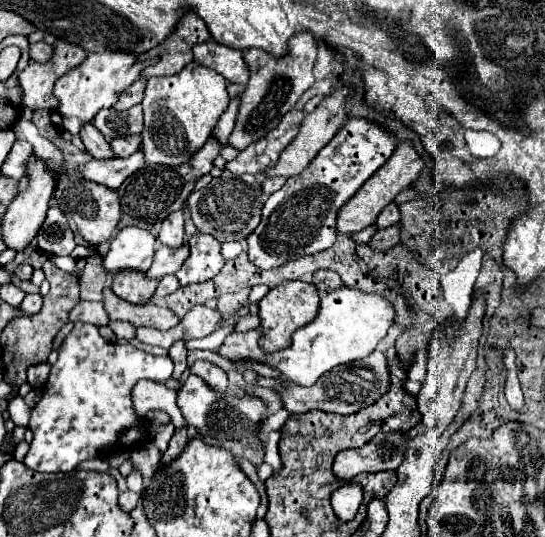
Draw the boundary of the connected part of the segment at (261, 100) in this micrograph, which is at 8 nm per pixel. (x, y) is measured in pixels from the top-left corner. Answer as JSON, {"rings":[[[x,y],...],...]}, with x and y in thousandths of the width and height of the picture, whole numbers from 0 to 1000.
{"rings":[[[545,60],[530,74],[530,93],[523,104],[505,108],[486,93],[457,89],[450,97],[450,115],[457,119],[461,145],[457,156],[442,179],[442,197],[431,223],[431,242],[420,253],[420,268],[435,279],[453,276],[461,264],[483,257],[494,242],[501,242],[512,223],[534,205],[534,197],[549,186],[549,179],[578,153],[574,145],[574,123],[582,108],[582,78],[571,60]]]}

